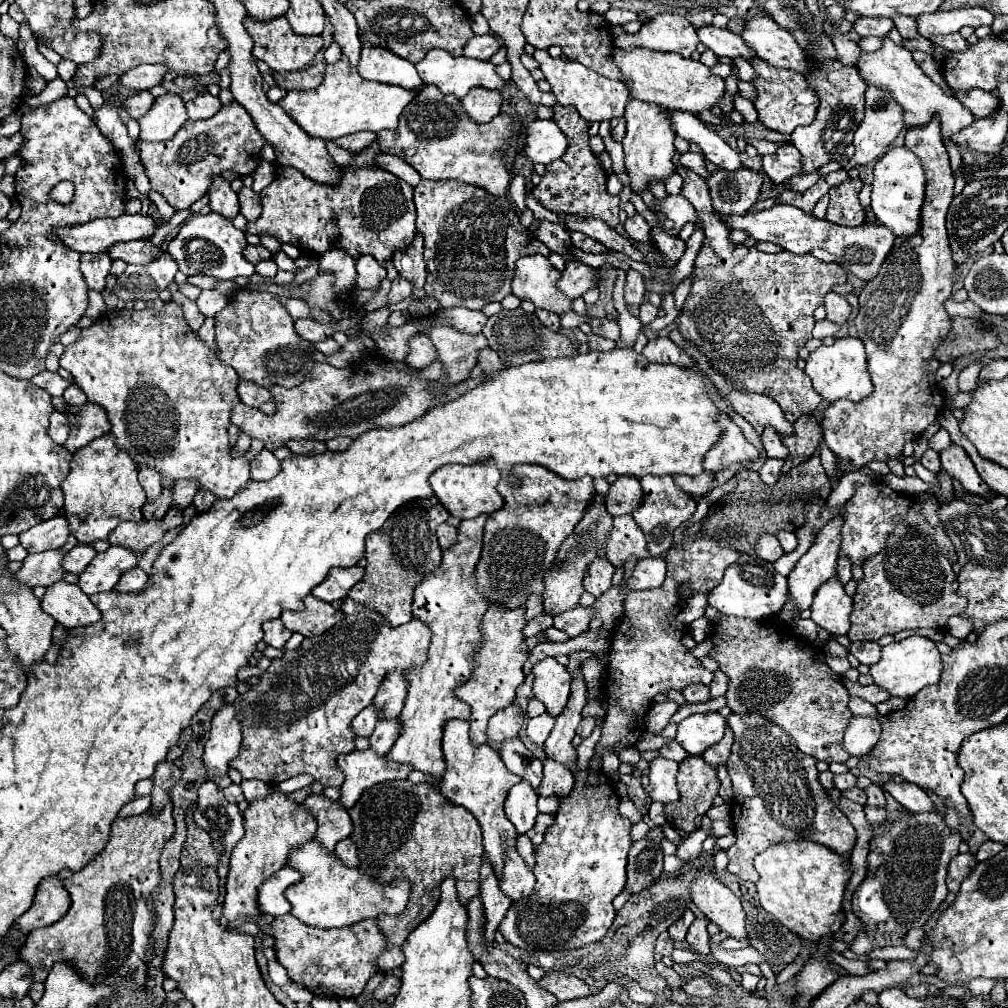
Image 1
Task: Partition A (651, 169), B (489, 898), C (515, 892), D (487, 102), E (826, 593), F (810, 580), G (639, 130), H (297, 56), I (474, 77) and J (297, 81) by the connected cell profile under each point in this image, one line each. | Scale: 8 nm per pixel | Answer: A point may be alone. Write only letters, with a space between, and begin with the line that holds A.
A G
B
C
D
E
F
H
I
J

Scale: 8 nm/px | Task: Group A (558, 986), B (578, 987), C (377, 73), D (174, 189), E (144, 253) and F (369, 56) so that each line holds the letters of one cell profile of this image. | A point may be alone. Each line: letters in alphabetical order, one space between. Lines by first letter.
A B
C F
D
E

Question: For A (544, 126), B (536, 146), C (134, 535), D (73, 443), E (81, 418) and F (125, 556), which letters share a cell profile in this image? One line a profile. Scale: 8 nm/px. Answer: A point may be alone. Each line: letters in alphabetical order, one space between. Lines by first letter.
A B
C
D E
F

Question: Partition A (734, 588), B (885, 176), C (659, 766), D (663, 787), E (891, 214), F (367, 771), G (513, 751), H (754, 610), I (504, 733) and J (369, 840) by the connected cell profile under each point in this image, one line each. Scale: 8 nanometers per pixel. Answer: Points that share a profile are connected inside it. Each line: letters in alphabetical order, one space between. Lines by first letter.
A H
B E
C D
F
G
I
J

